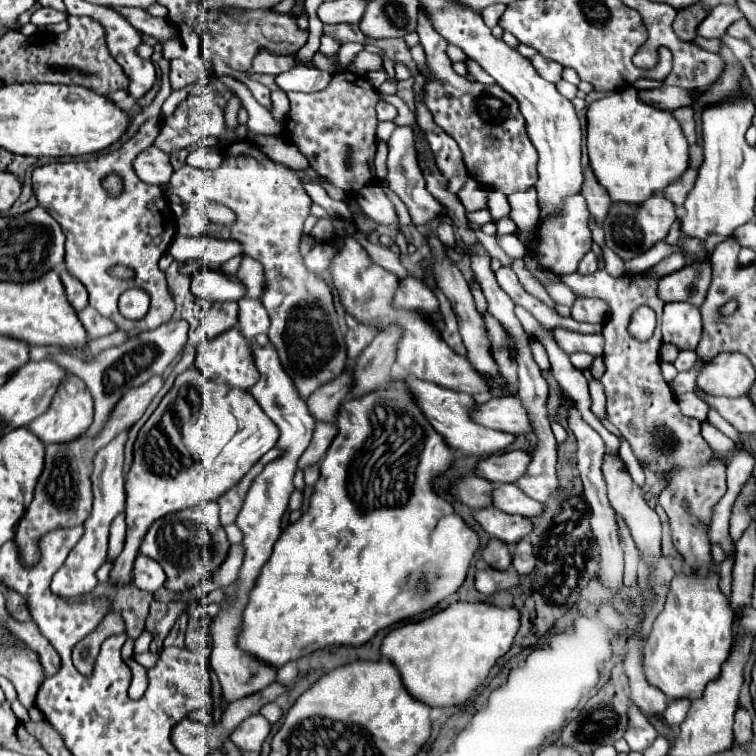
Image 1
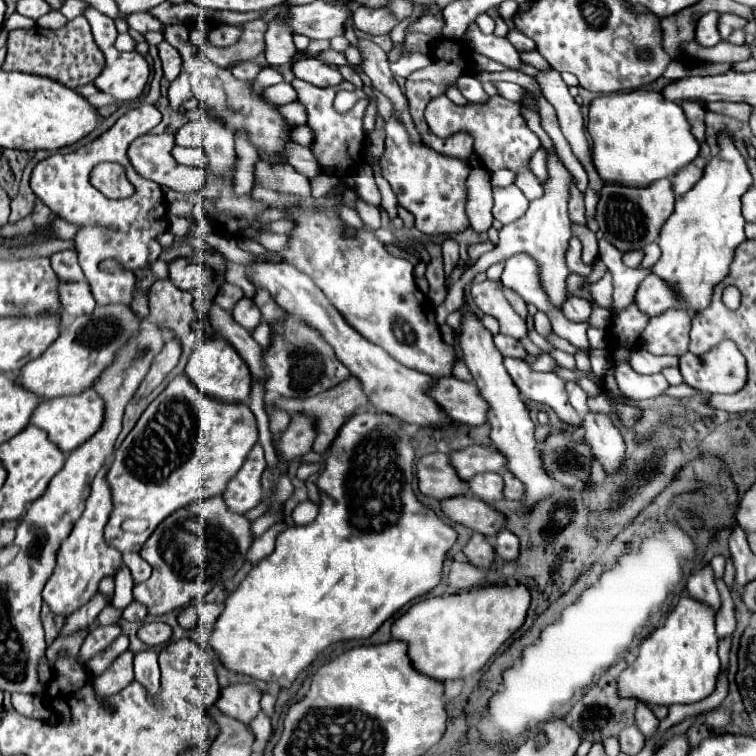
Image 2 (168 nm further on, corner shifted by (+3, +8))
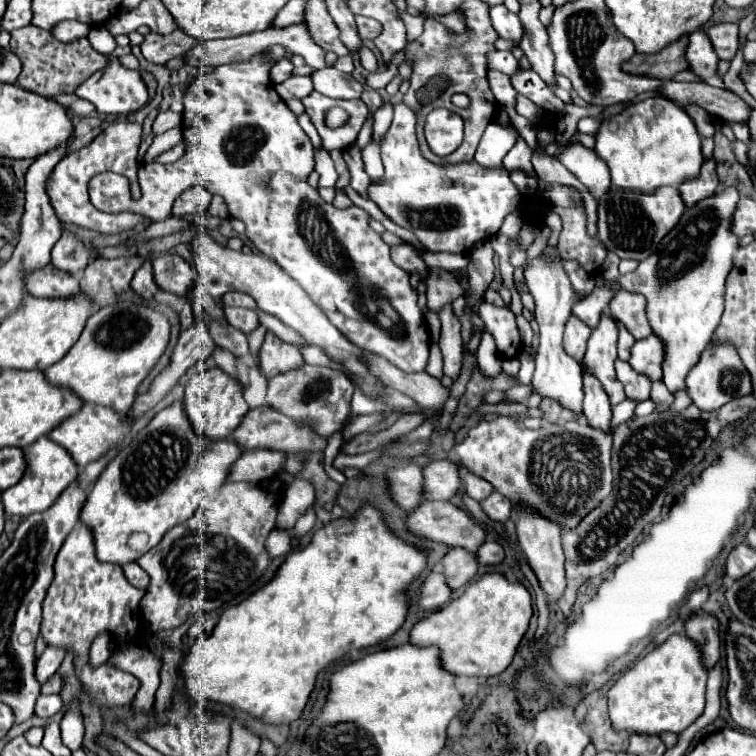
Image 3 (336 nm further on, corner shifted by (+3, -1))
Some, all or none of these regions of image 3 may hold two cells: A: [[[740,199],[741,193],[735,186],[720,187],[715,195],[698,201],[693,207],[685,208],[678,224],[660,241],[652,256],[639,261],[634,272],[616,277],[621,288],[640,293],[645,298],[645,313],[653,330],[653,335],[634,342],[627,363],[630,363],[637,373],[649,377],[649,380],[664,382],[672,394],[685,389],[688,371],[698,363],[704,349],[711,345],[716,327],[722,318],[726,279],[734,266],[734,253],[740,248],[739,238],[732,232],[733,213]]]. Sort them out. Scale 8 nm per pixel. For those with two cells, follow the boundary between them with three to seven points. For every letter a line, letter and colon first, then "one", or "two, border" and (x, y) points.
A: two, border (653, 334), (664, 345), (661, 379)

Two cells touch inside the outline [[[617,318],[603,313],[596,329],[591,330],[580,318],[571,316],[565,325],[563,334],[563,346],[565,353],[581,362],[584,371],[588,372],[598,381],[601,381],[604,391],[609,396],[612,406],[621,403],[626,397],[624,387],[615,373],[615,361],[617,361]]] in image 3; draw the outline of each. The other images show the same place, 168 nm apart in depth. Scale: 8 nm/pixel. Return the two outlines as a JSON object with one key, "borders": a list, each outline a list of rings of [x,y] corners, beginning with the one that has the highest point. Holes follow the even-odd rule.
{"borders":[[[[603,313],[588,340],[586,354],[581,362],[584,371],[601,381],[612,406],[626,397],[624,387],[615,373],[617,361],[617,318]]],[[[576,316],[569,317],[563,334],[565,353],[568,353],[576,362],[583,362],[591,333],[590,327],[585,325],[580,318]]]]}

